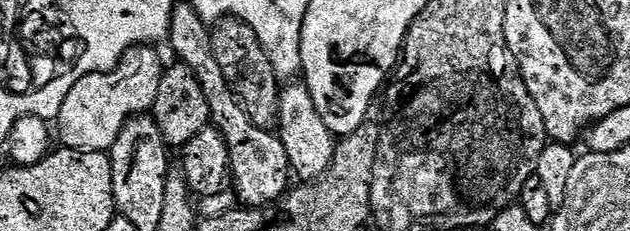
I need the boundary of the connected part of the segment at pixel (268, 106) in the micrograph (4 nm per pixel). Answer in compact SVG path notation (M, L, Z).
M227 18L213 25L210 37L212 54L216 54L216 62L224 73L224 82L228 82L232 94L238 99L248 118L252 118L258 128L277 129L280 81L256 30L252 30L252 26L248 26L243 20Z

